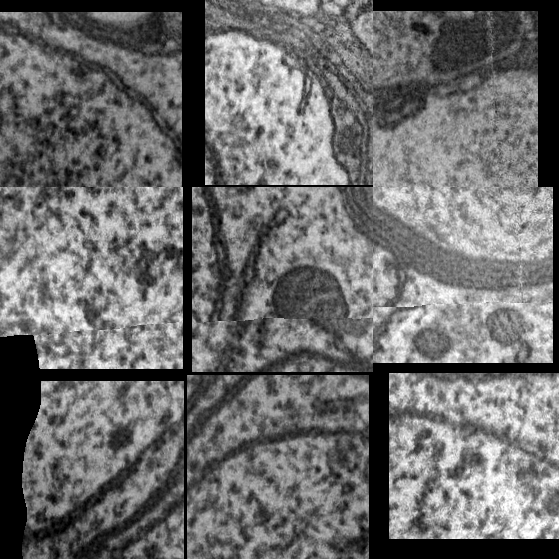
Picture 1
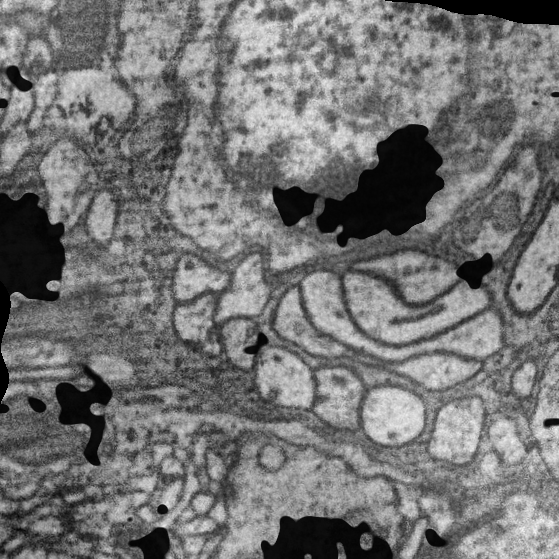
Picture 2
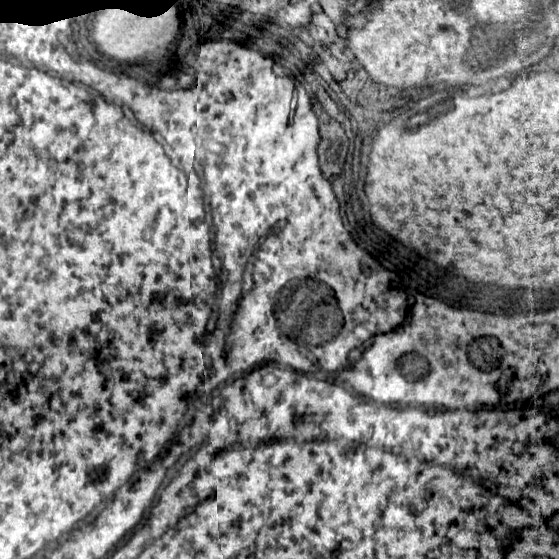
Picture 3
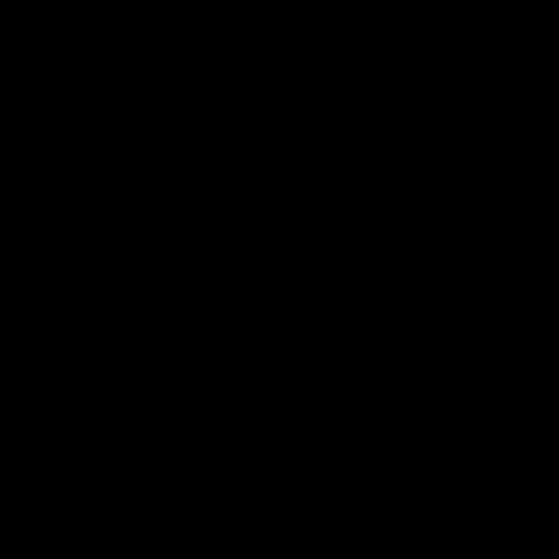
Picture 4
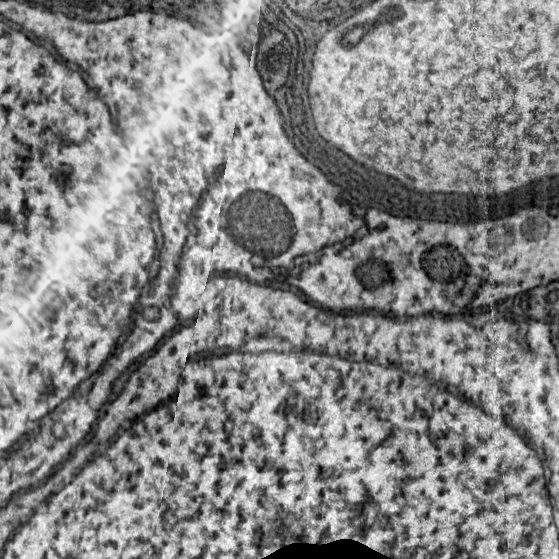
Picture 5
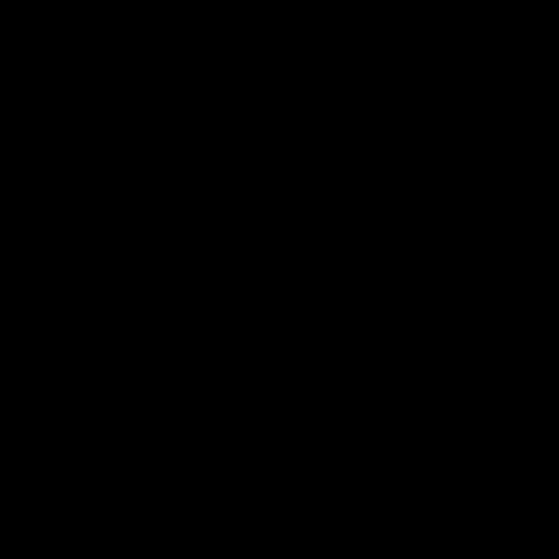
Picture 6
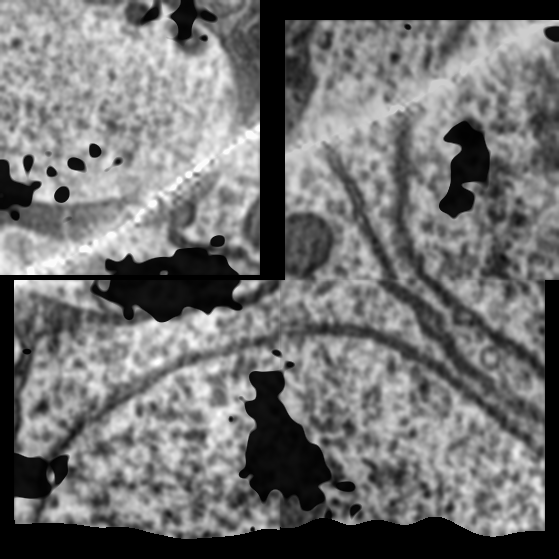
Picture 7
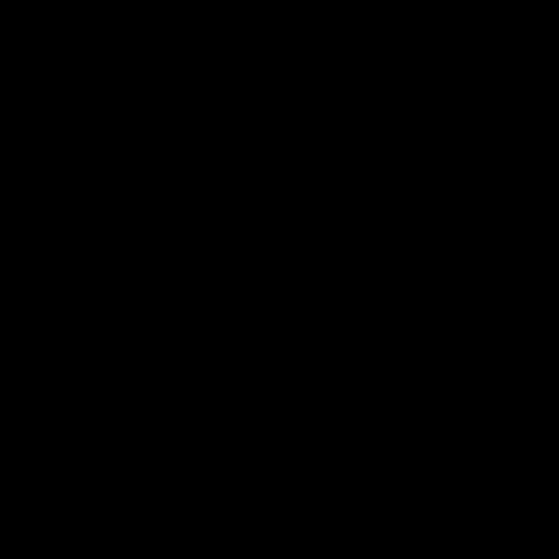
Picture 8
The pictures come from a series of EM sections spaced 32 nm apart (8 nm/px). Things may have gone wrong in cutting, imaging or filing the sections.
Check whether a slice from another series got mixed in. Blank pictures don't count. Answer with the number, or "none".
2

